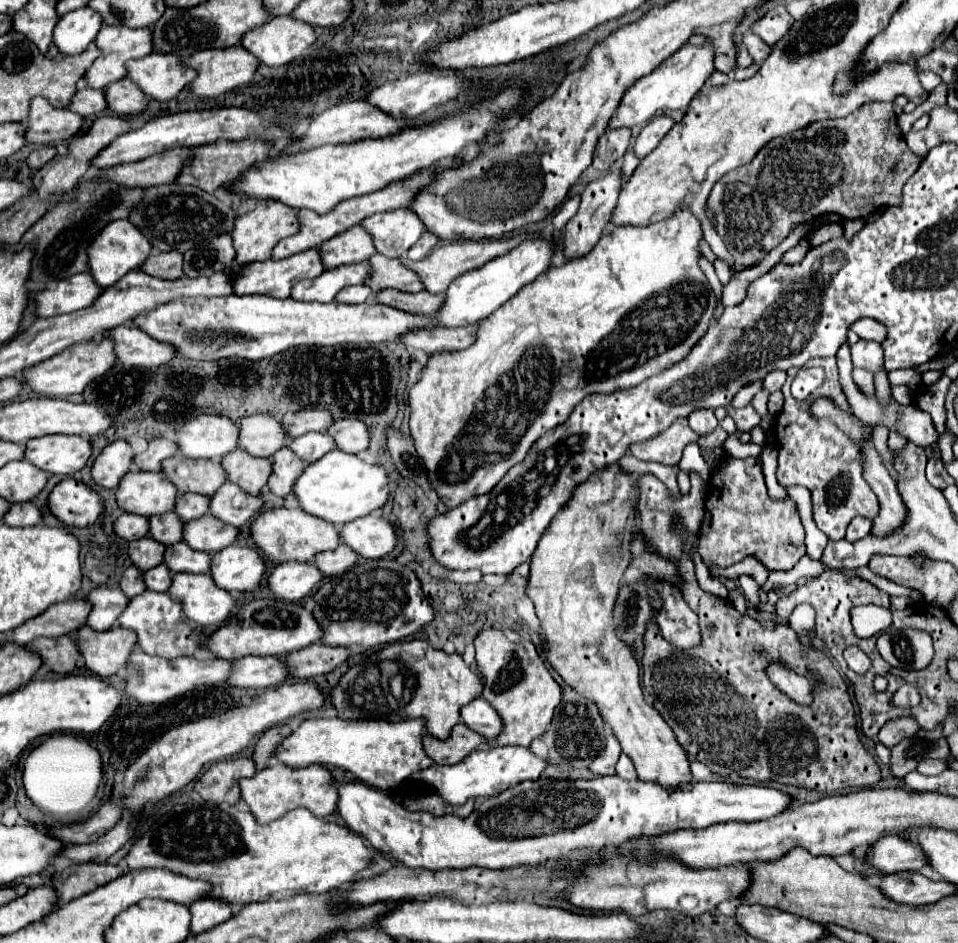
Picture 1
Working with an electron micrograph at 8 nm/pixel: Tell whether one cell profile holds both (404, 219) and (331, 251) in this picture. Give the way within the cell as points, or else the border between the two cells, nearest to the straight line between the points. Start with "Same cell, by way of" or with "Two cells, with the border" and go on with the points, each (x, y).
Two cells, with the border (361, 225), (361, 227), (365, 230), (365, 233), (368, 233), (372, 237), (377, 253)

